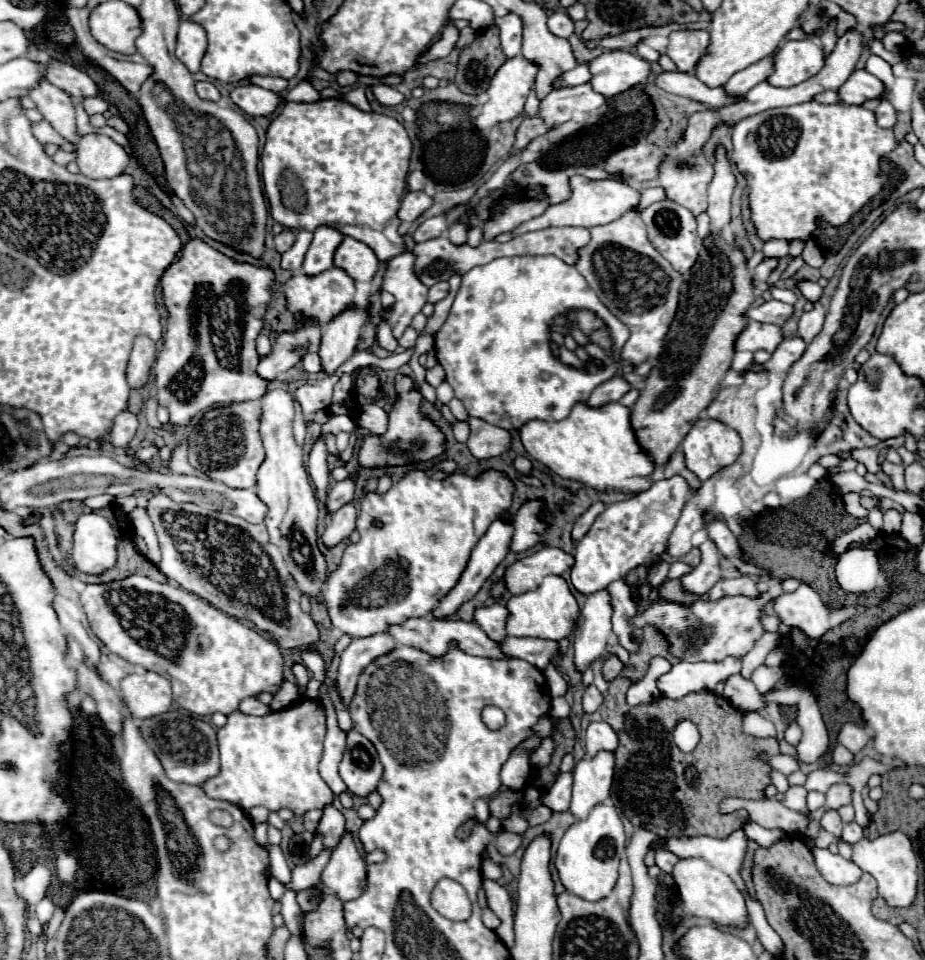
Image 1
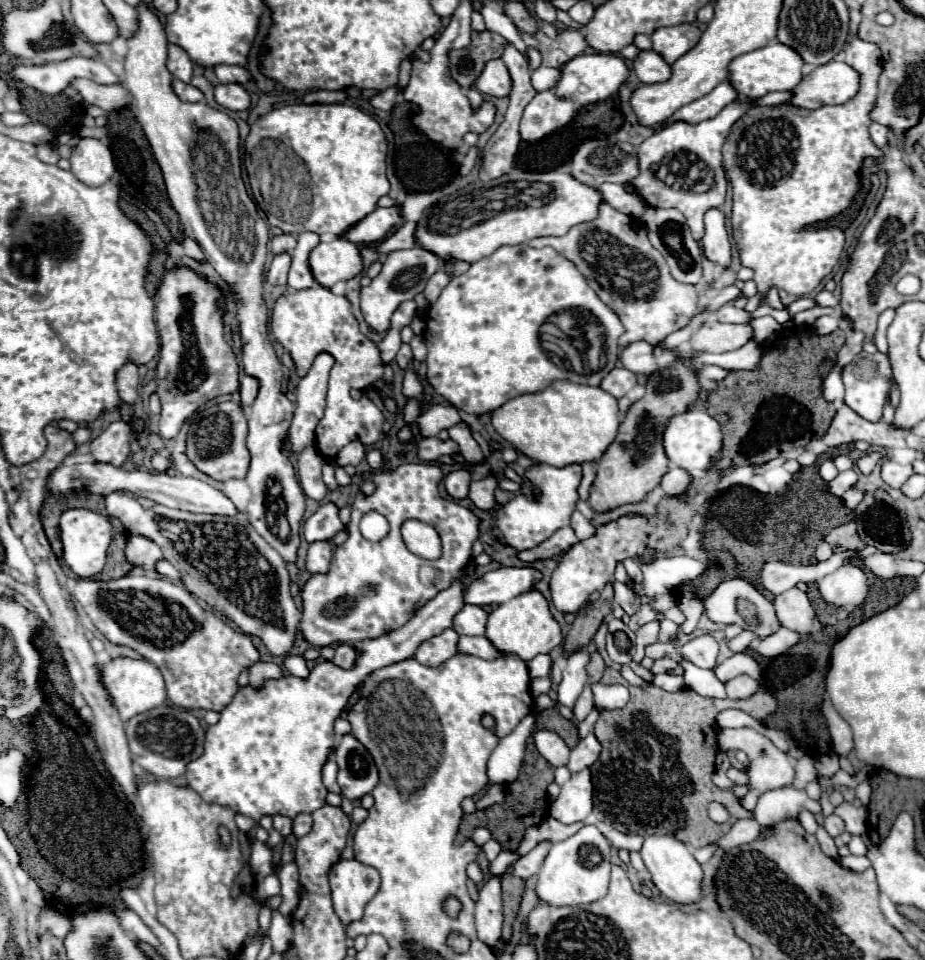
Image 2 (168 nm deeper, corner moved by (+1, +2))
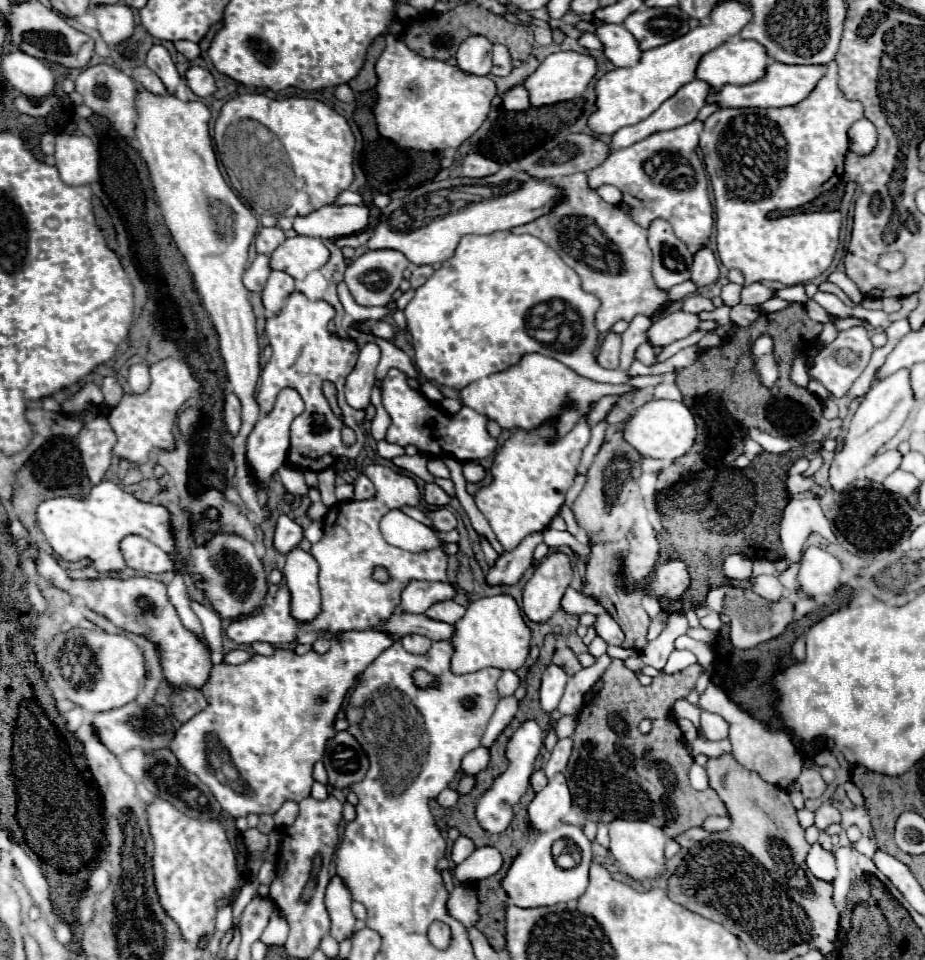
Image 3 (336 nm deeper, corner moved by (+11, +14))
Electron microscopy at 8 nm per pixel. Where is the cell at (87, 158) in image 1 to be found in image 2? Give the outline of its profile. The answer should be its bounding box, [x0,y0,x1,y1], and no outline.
[69,137,115,187]

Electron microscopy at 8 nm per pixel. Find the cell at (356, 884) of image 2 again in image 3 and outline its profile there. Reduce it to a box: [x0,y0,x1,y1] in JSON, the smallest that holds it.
[325,877,355,941]

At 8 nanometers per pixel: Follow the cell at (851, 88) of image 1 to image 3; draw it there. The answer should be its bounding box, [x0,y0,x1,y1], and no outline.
[705,61,827,109]

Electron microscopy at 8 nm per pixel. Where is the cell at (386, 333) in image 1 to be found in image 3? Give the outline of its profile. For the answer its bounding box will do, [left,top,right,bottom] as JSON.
[345,249,409,307]

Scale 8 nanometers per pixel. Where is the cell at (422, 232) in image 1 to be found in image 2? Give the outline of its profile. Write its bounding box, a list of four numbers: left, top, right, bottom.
[377,221,417,255]

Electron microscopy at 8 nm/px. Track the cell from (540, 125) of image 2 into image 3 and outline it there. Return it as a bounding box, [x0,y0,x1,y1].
[501,87,529,111]

